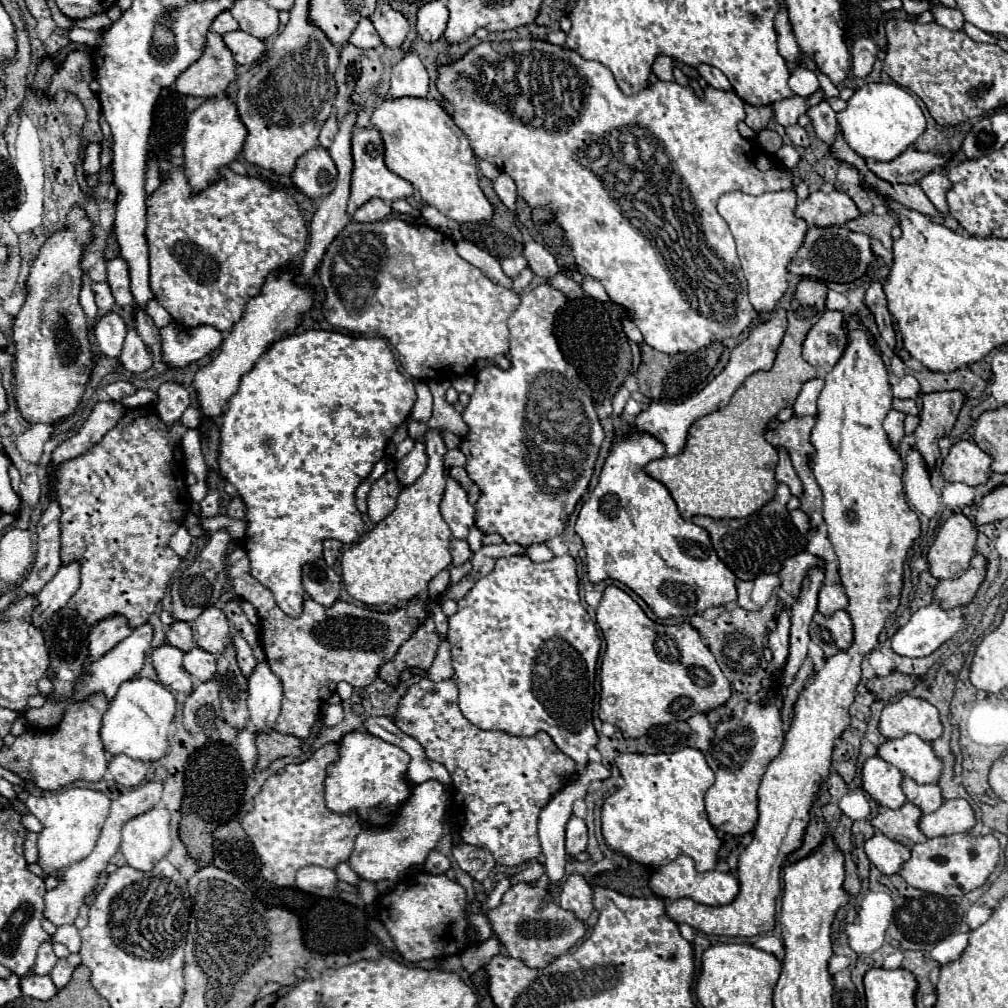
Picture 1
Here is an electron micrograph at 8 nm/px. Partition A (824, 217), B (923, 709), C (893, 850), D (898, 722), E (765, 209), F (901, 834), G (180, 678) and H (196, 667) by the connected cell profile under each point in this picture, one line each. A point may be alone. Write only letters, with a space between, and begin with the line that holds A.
A
B D
C
E
F
G
H

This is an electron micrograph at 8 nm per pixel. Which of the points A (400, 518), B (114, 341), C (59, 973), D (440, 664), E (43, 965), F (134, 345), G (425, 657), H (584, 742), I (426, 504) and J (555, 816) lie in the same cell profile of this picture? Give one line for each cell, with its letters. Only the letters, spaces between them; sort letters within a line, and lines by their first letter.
A I
B
C
D
E
F
G
H
J

